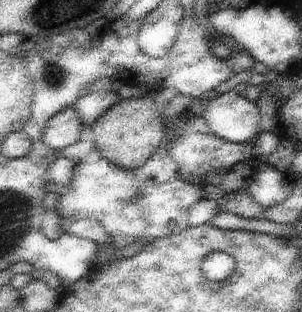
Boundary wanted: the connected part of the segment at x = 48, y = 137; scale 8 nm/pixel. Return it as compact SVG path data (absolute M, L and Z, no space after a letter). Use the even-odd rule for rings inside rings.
M75 104L55 114L45 128L44 144L54 150L65 149L84 138L84 123Z

